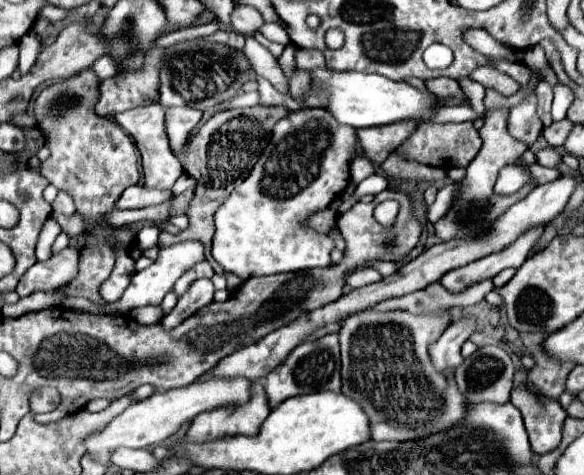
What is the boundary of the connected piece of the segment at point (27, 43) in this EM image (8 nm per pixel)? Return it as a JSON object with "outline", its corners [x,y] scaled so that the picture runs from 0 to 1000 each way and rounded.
{"outline":[[[45,67],[41,80],[31,88],[33,97],[33,135],[31,143],[36,158],[48,154],[48,143],[60,131],[68,112],[68,84],[62,80],[58,67]]]}

